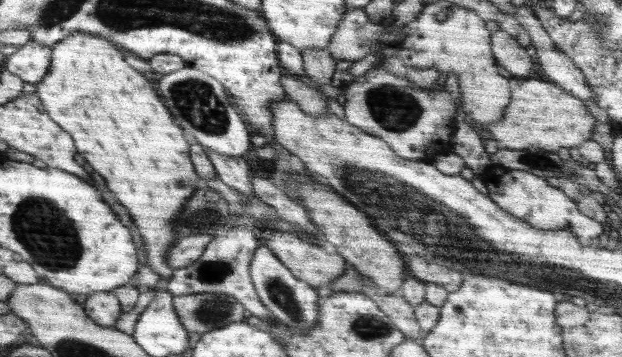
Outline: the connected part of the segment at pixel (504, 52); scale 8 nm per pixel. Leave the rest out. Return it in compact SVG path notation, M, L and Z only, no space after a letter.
M502 30L493 33L492 46L500 66L504 66L519 80L530 76L535 67L532 57L526 53L525 47L520 46L510 34Z

